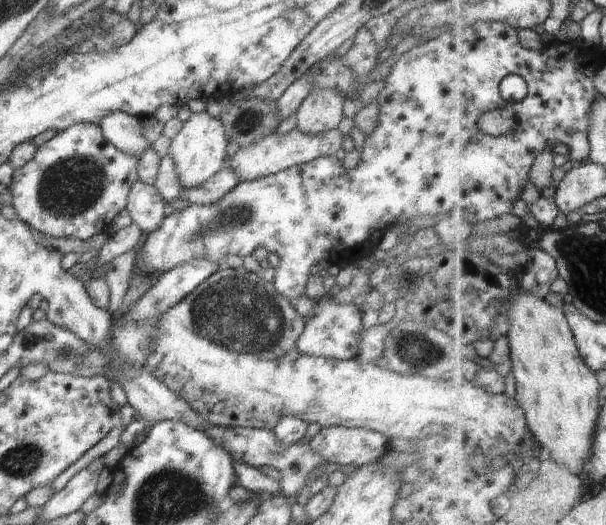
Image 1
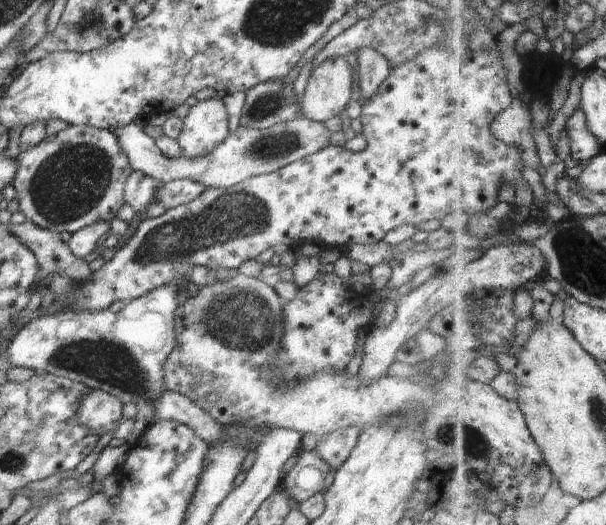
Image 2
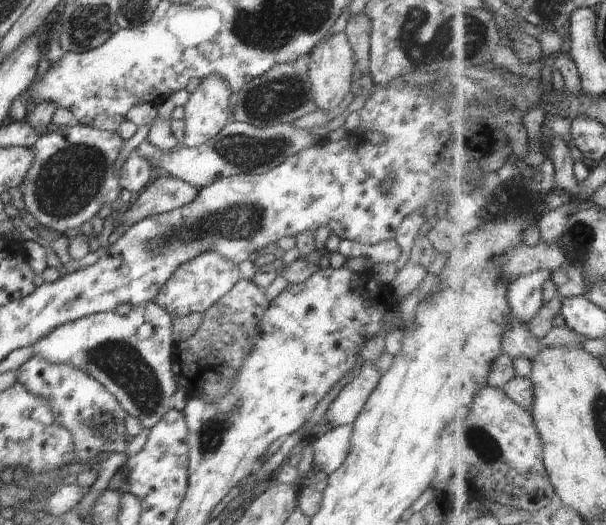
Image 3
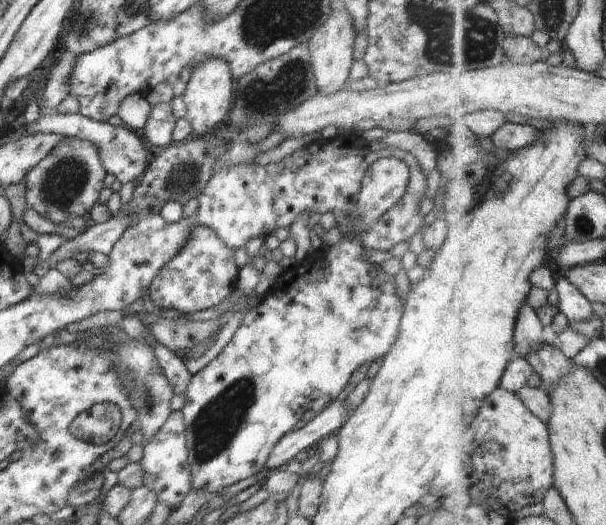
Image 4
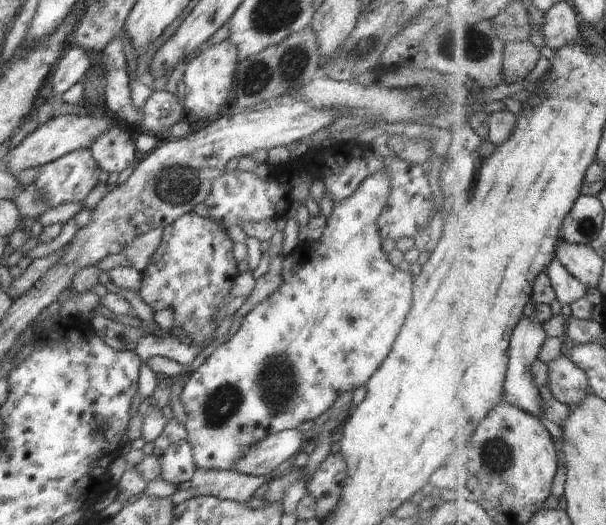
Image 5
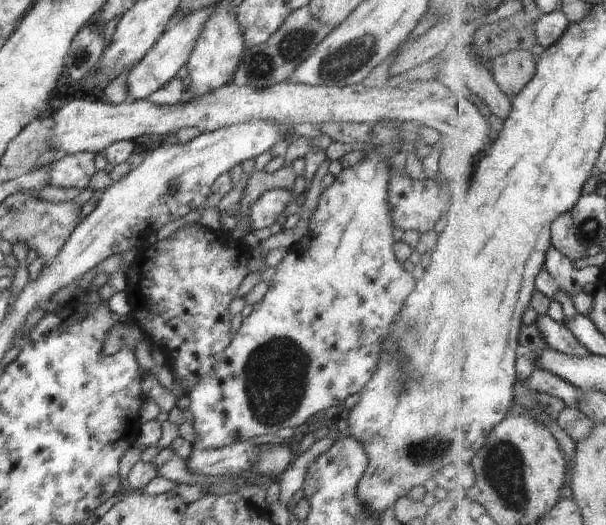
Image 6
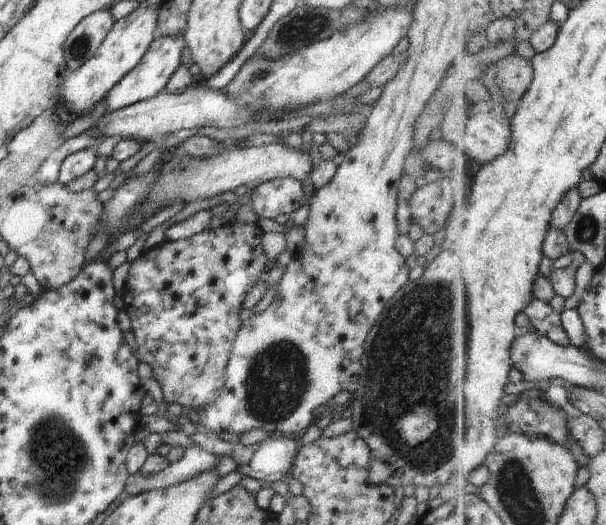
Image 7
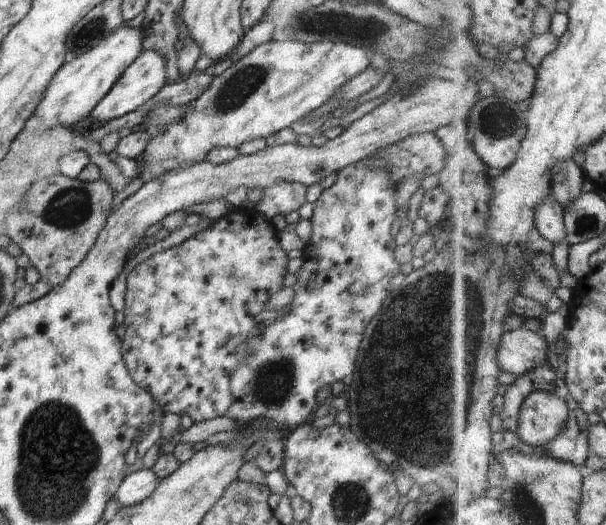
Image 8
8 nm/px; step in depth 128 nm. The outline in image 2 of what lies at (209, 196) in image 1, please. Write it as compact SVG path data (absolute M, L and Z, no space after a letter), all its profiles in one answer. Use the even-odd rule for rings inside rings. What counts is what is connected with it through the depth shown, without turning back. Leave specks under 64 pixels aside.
M174 179L164 182L161 188L155 190L155 200L161 202L166 210L192 202L206 188L198 182L188 179Z

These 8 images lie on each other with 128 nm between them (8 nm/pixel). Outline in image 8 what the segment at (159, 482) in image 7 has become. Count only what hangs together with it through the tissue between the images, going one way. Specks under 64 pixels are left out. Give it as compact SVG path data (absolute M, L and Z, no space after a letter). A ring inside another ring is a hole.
M142 469L131 471L122 480L118 490L114 492L112 500L119 504L119 508L128 508L140 504L148 495L156 490L161 478L154 474L153 470Z

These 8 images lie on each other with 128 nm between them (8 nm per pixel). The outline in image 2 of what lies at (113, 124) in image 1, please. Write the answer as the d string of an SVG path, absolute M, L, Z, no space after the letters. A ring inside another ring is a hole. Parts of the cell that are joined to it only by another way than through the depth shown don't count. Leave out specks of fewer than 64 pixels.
M303 115L262 130L246 128L240 124L235 131L228 130L228 136L210 154L204 154L204 156L190 160L184 154L180 154L176 158L164 156L154 139L146 134L143 128L141 129L134 123L124 126L124 128L118 126L113 132L118 138L122 150L126 153L133 170L138 170L148 177L163 182L174 179L193 180L204 188L232 186L242 182L242 180L248 180L252 176L266 175L280 170L282 166L296 162L300 158L305 159L314 152L326 148L330 145L331 135L331 132L323 124L308 120Z

